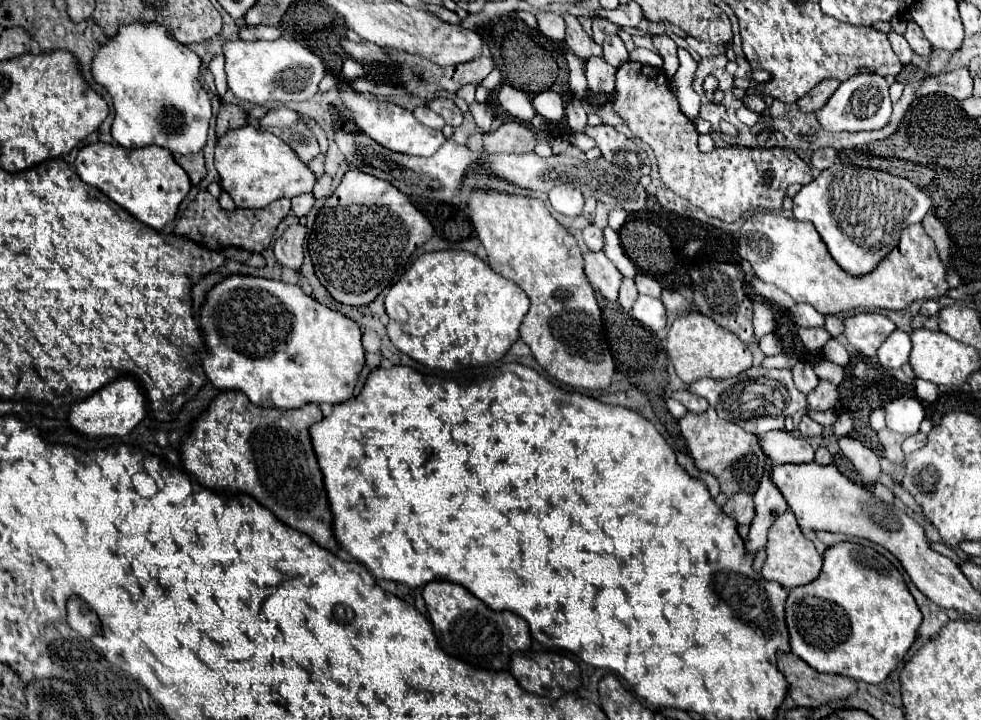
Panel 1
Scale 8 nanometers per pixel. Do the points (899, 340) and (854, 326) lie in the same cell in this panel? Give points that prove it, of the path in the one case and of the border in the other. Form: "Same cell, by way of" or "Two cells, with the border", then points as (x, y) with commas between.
Two cells, with the border (875, 357), (877, 351), (883, 346), (883, 343), (886, 341), (886, 338), (889, 337), (889, 335), (891, 335), (893, 331), (898, 330)

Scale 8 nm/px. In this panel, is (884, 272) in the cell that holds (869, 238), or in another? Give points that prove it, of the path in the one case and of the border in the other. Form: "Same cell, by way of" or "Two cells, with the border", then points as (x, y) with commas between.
Two cells, with the border (856, 276), (866, 276), (867, 273), (870, 273), (875, 268), (875, 265), (878, 265), (883, 260), (883, 257), (886, 257), (900, 243), (900, 239)

